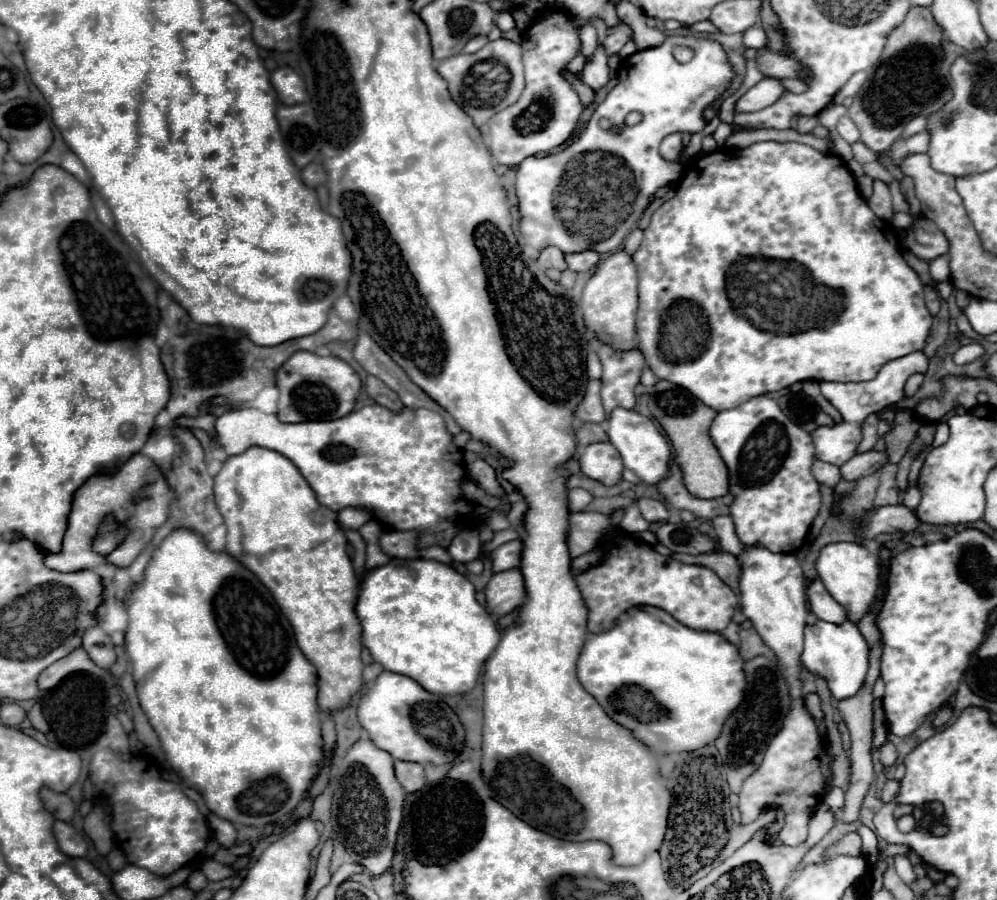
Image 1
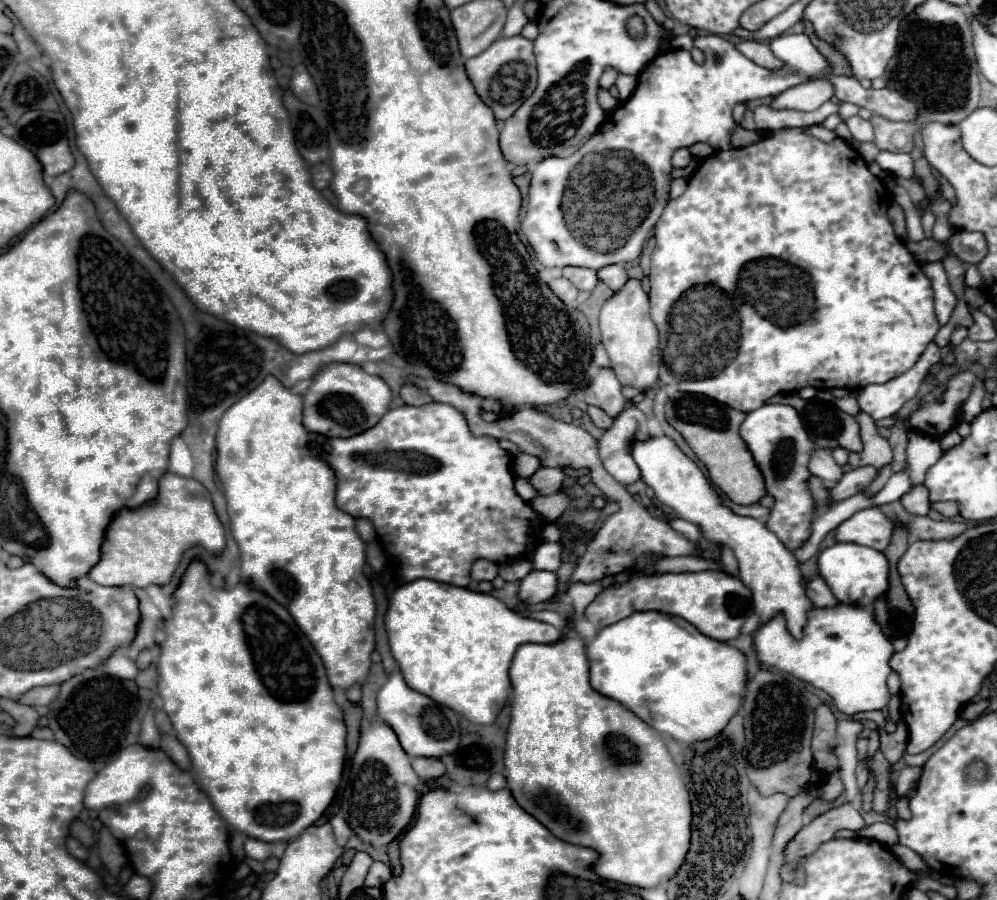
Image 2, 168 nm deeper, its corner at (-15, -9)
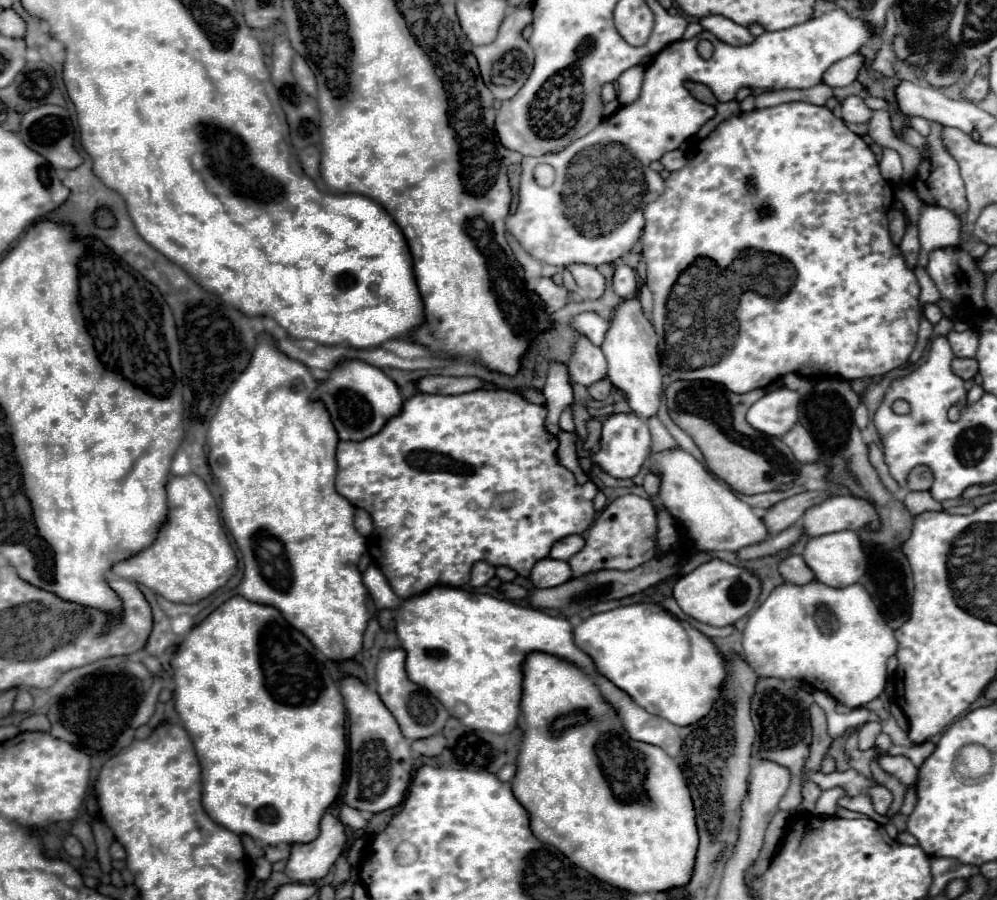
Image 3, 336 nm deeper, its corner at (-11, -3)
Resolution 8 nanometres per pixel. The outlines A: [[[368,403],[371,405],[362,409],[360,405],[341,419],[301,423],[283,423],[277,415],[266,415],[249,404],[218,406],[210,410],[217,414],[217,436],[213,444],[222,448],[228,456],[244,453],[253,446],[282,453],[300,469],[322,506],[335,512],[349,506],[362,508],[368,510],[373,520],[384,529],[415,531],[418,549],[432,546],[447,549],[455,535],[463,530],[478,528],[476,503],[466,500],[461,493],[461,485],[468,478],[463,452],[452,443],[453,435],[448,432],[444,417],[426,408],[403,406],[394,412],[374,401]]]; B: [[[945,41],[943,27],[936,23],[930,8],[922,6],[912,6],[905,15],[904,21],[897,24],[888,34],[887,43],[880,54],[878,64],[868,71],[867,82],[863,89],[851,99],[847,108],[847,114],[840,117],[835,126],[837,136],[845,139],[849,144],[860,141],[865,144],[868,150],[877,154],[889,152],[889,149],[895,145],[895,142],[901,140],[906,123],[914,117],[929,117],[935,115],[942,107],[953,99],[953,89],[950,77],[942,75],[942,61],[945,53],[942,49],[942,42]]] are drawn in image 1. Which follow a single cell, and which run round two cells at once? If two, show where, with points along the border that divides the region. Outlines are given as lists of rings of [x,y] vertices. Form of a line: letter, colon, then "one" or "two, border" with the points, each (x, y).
A: one
B: two, border (848, 114), (857, 126), (860, 139)

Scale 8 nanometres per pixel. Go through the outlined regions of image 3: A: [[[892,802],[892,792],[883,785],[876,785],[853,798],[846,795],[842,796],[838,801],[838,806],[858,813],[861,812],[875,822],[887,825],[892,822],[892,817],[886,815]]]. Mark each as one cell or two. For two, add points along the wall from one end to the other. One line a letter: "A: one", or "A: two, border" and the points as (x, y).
A: two, border (863, 792), (871, 799), (874, 809), (885, 815)

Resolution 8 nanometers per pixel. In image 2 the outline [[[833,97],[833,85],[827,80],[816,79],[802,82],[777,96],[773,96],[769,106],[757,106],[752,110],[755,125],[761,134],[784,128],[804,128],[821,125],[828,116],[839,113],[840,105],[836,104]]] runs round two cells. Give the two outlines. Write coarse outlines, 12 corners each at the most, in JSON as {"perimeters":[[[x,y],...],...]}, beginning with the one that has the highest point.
{"perimeters":[[[816,79],[773,96],[774,110],[810,112],[833,99],[833,85]],[[835,100],[810,112],[774,110],[757,106],[753,111],[761,134],[784,128],[821,125],[839,113]]]}

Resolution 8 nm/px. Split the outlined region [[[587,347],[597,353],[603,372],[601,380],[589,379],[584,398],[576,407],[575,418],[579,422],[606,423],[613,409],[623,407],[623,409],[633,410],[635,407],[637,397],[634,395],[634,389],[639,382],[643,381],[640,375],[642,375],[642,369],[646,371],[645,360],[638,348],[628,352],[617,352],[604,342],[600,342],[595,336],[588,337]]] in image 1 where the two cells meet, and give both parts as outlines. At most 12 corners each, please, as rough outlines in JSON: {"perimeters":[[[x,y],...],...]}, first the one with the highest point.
{"perimeters":[[[595,336],[588,349],[603,367],[606,417],[633,410],[645,360],[639,349],[617,352]],[[589,379],[576,407],[579,422],[606,423],[601,380]]]}

